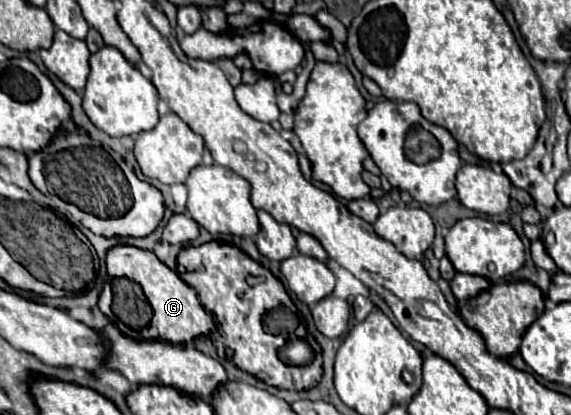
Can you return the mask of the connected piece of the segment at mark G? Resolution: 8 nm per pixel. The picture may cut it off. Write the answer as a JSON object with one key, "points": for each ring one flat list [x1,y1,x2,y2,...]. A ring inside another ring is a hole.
{"points":[[114,245,112,249,106,251,106,271,108,271,108,277,110,277,110,279,114,279,114,277,134,279,134,281,142,287,142,291,144,291,144,295,146,295,150,307,152,307,152,321,150,321,150,325,144,327,144,329,140,329,140,331,130,331,130,333,126,333,126,335,132,335,132,337,136,337,136,339,148,339,148,341,152,341,152,339,164,339,164,341,170,341,170,343,192,343,192,339,194,339,196,335,208,335,208,333,212,333,212,329,214,329,214,319,212,319,212,315,202,307,202,303,200,303,196,291,194,291,190,285,186,285,186,283,178,277,176,271,168,269,162,261,158,261,152,251,144,251,144,249,132,247,132,245]]}

